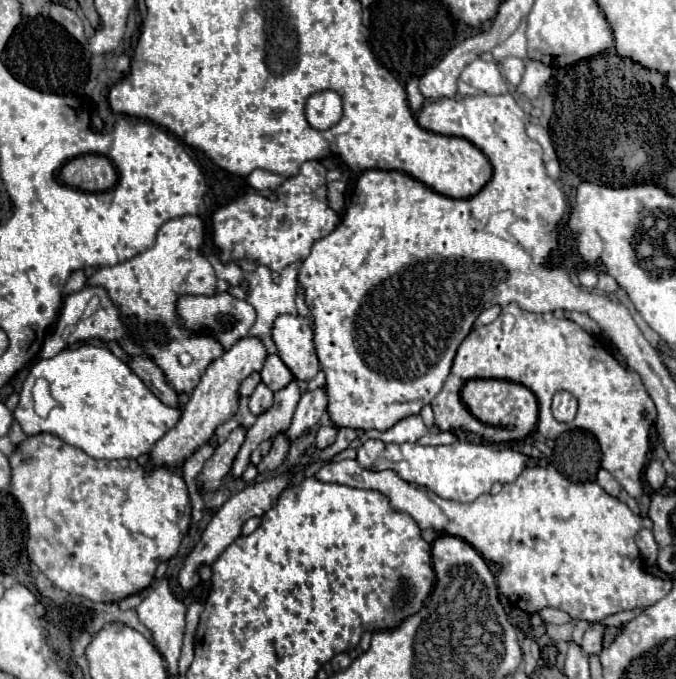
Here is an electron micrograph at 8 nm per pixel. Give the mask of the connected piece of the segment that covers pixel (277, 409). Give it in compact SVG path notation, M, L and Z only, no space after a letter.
M296 379L290 385L286 385L284 389L274 393L274 405L266 413L258 415L256 423L246 431L246 439L244 439L240 451L234 459L234 465L232 465L234 477L240 477L244 473L244 469L250 463L250 453L262 441L272 439L274 435L278 435L280 431L286 431L290 427L298 401L300 401L300 389L298 389Z

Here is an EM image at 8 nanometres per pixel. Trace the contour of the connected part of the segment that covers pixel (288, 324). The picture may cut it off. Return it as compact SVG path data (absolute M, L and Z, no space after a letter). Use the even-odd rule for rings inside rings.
M278 315L272 323L272 339L280 359L296 379L308 381L318 373L314 333L308 319L300 315Z

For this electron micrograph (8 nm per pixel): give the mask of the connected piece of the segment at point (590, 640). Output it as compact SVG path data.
M590 625L588 627L588 631L584 633L584 639L582 639L582 651L586 653L586 655L598 655L600 651L602 651L602 647L600 647L600 641L602 641L602 633L604 633L604 627L602 625Z

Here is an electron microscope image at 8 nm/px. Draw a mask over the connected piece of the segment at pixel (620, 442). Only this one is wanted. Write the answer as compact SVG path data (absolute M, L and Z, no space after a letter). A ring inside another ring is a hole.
M510 303L502 309L500 317L488 325L482 327L474 327L468 337L462 341L462 345L458 347L458 353L454 357L452 363L452 371L442 387L442 391L434 397L432 411L434 411L434 425L438 431L472 431L482 435L488 443L504 443L510 441L508 439L508 429L504 427L490 427L482 421L476 421L474 415L470 415L468 407L462 403L460 391L464 387L466 381L470 379L504 379L504 381L512 381L512 383L520 383L526 385L538 399L538 425L536 431L546 437L546 439L556 439L560 433L570 431L570 429L588 429L596 435L596 439L600 441L600 449L602 449L602 467L606 471L610 471L616 481L626 489L626 493L634 499L638 499L644 493L644 485L642 485L642 469L646 465L646 455L648 455L648 433L650 427L654 425L656 419L656 407L650 399L650 395L646 395L646 389L642 385L642 381L638 379L638 375L634 375L634 371L630 371L628 367L620 365L616 361L614 355L610 355L590 333L586 333L584 329L580 329L574 321L568 319L556 319L554 313L530 313L520 309L516 303ZM560 389L570 391L576 399L578 399L578 413L574 417L572 423L558 423L552 417L550 411L550 403L552 403L552 395Z

